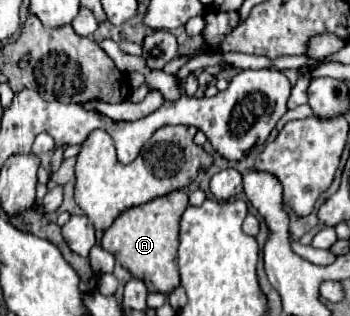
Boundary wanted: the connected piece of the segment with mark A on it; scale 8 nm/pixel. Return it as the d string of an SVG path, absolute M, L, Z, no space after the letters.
M184 188L170 194L158 196L146 204L124 210L114 224L104 230L100 240L102 248L108 250L134 278L140 278L150 292L170 294L178 284L178 222L188 206L188 194Z

